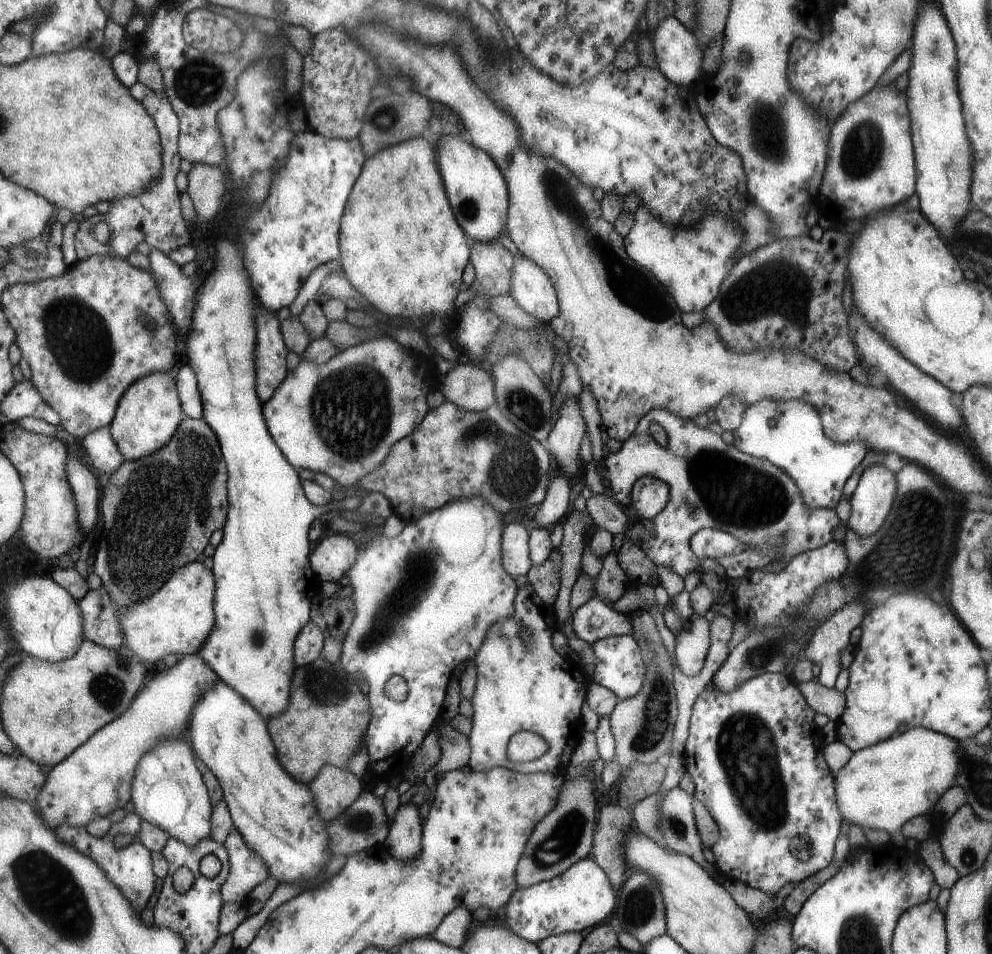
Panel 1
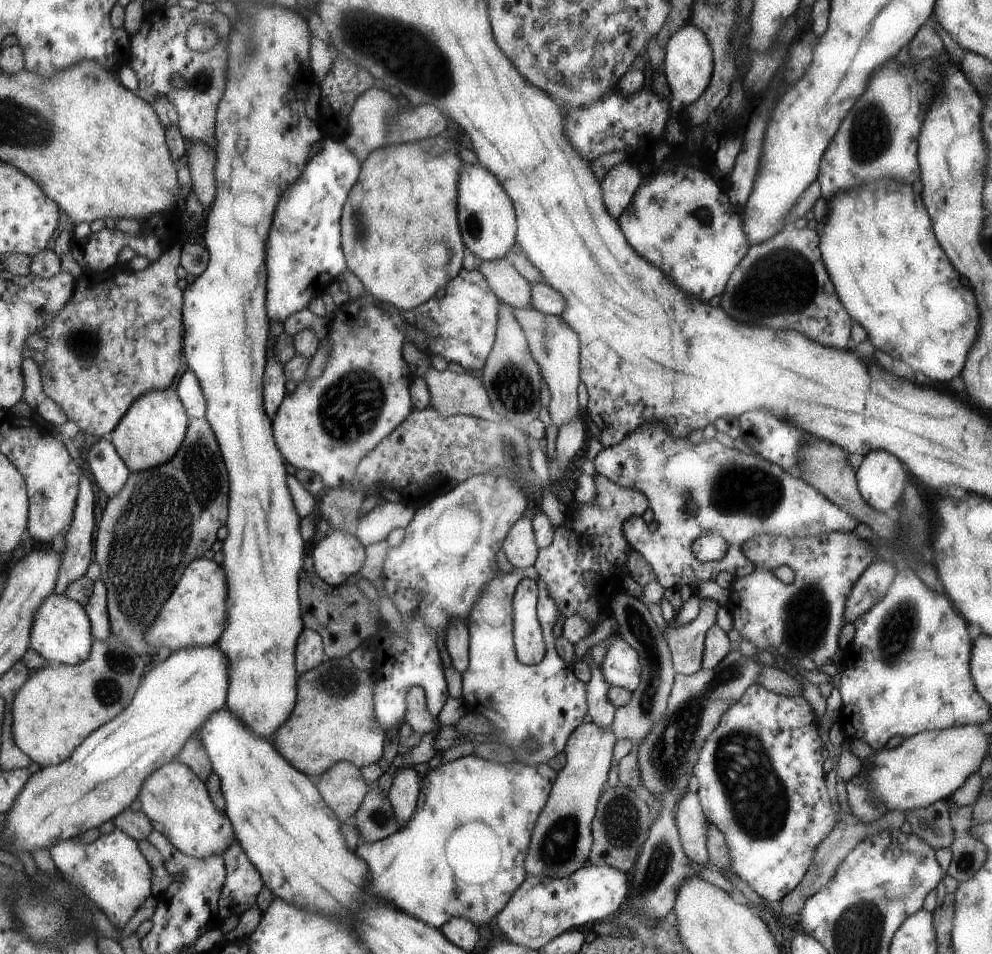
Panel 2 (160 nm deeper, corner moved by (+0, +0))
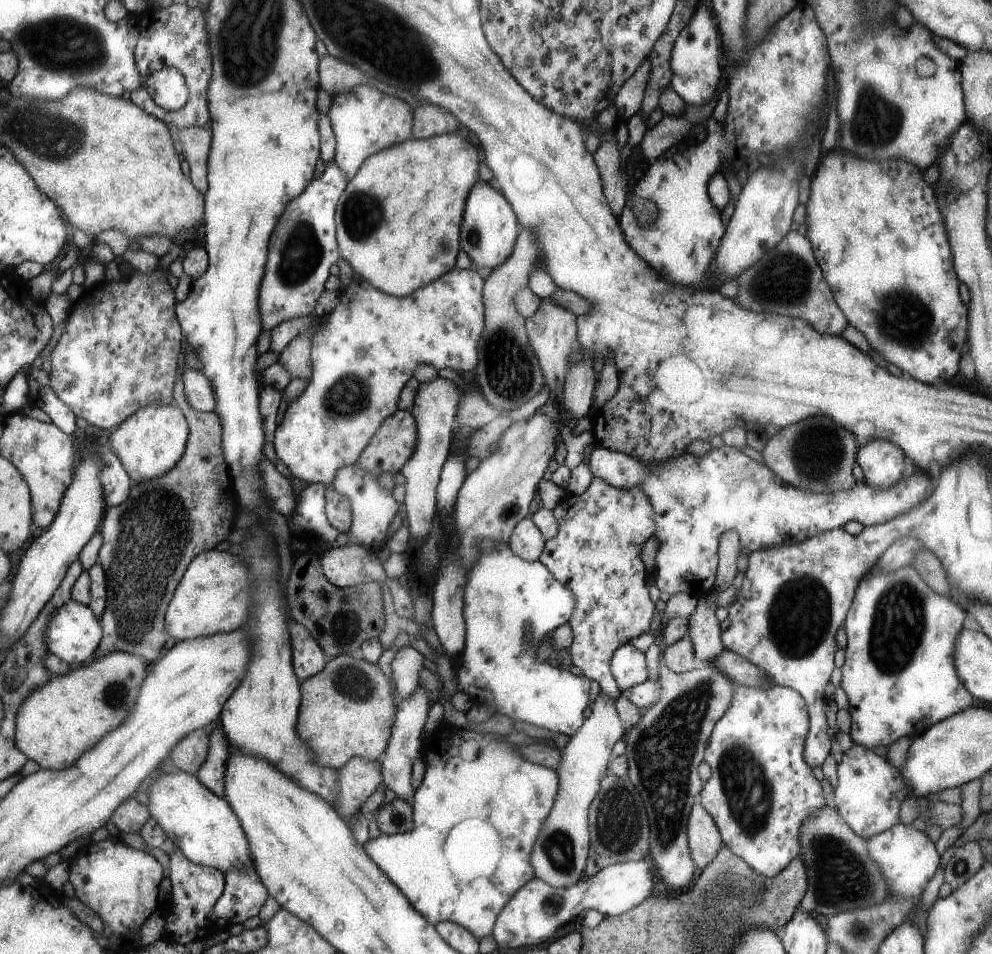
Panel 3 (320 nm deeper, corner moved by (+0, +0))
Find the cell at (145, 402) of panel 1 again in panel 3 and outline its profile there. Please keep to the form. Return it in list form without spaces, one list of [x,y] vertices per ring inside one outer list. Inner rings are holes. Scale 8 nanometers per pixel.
[[[149,404],[139,408],[109,436],[108,445],[121,458],[133,483],[142,479],[159,478],[167,474],[183,458],[190,440],[190,425],[185,412],[173,404]]]

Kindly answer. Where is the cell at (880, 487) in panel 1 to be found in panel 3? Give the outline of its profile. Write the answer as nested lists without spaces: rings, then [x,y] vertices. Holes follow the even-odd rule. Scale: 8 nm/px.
[[[869,440],[856,453],[856,466],[861,470],[860,480],[871,488],[891,488],[901,480],[905,454],[893,440]]]

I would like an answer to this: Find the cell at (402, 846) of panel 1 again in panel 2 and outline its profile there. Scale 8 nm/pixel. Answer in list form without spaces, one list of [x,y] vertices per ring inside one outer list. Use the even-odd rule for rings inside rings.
[[[403,767],[396,772],[389,797],[400,822],[400,830],[412,819],[422,793],[422,779],[414,767]]]

